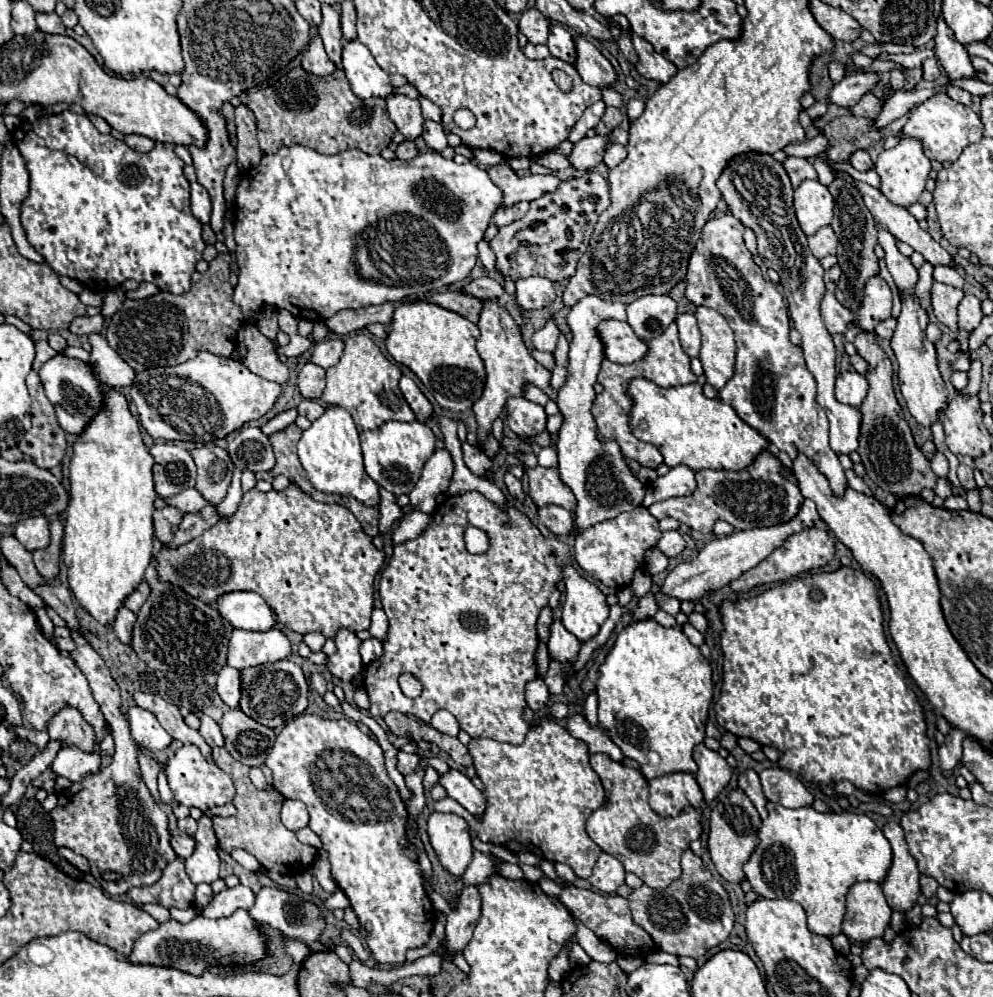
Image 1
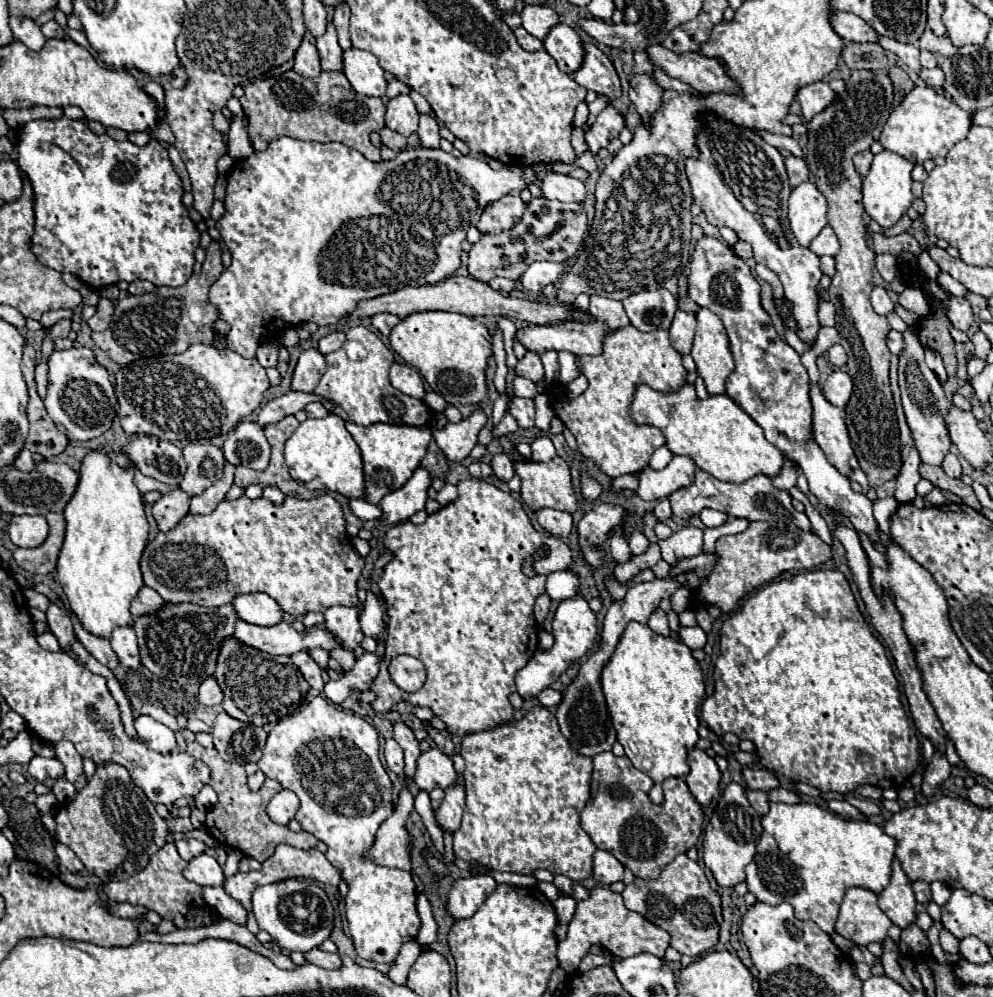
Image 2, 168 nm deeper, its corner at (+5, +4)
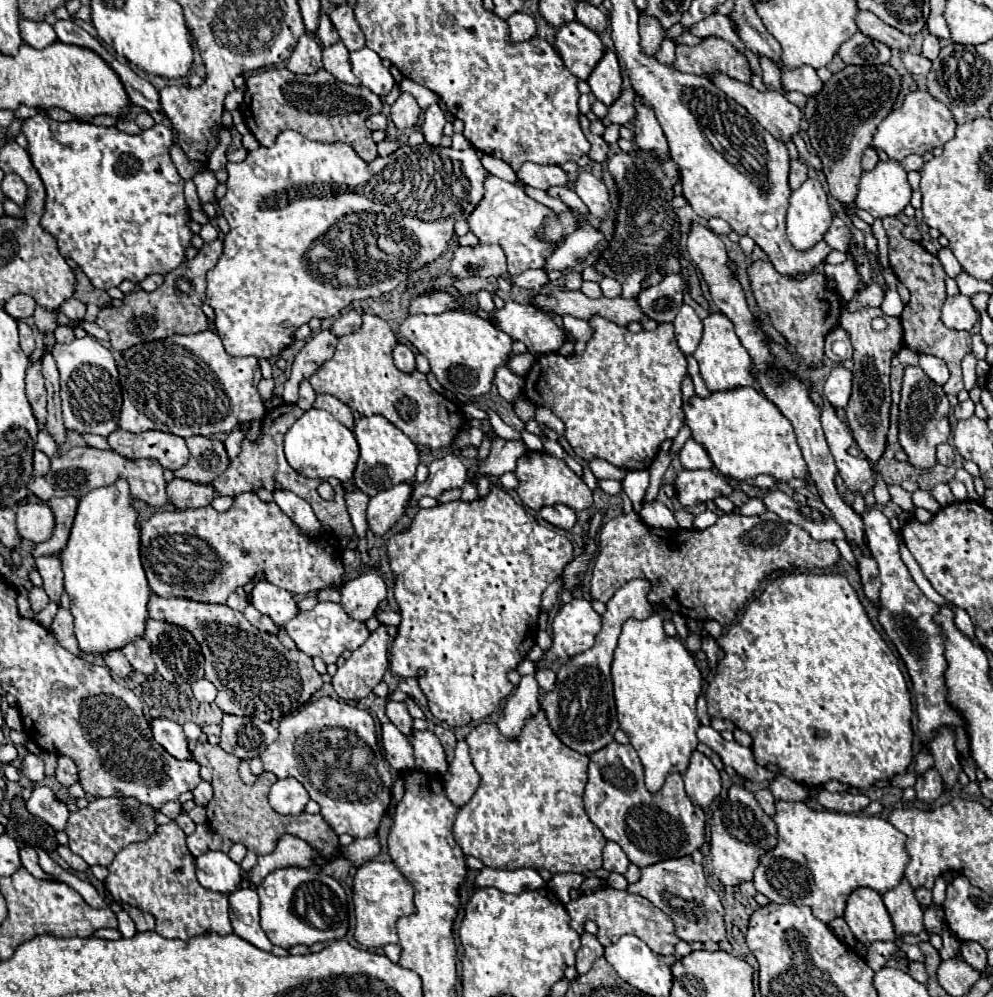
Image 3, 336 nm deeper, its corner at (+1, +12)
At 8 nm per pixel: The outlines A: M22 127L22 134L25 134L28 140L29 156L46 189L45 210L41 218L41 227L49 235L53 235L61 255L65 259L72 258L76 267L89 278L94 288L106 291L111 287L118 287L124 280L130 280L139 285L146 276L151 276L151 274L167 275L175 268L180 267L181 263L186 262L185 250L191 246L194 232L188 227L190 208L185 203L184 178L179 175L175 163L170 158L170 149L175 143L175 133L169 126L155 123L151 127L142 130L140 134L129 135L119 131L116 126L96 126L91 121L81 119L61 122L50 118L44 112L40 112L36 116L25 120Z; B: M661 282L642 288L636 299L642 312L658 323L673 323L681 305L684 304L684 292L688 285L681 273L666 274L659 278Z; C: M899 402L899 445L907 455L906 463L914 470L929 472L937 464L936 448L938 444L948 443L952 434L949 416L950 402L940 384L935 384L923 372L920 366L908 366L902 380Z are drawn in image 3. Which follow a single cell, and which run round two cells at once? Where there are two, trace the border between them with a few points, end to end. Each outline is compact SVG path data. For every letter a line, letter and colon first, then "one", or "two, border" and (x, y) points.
A: one
B: one
C: one

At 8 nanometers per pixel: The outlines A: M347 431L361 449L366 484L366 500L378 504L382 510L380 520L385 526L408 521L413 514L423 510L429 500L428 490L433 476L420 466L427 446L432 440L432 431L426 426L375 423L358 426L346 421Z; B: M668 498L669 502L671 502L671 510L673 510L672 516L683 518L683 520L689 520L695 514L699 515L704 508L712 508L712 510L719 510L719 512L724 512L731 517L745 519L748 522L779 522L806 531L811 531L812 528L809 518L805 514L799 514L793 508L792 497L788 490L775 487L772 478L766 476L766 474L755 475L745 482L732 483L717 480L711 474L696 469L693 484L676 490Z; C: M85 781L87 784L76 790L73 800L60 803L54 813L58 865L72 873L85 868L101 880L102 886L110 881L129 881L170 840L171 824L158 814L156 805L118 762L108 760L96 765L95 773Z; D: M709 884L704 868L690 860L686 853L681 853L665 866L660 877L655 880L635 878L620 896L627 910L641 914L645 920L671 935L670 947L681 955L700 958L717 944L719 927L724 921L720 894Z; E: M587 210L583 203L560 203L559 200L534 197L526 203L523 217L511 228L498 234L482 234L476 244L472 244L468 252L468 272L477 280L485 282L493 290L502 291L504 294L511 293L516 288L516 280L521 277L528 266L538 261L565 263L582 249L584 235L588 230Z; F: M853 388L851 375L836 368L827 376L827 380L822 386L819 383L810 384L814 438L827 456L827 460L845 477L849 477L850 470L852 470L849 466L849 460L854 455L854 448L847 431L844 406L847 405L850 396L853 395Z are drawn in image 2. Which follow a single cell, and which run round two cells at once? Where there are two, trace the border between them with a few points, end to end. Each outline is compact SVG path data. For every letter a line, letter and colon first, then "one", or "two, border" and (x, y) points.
A: two, border (419, 466), (404, 483), (398, 488), (389, 491), (378, 503)
B: one
C: two, border (55, 842), (60, 841), (64, 843), (76, 855), (84, 867)
D: one
E: two, border (514, 281), (507, 277), (496, 276), (485, 282)
F: two, border (821, 386), (824, 396), (834, 405), (843, 408)

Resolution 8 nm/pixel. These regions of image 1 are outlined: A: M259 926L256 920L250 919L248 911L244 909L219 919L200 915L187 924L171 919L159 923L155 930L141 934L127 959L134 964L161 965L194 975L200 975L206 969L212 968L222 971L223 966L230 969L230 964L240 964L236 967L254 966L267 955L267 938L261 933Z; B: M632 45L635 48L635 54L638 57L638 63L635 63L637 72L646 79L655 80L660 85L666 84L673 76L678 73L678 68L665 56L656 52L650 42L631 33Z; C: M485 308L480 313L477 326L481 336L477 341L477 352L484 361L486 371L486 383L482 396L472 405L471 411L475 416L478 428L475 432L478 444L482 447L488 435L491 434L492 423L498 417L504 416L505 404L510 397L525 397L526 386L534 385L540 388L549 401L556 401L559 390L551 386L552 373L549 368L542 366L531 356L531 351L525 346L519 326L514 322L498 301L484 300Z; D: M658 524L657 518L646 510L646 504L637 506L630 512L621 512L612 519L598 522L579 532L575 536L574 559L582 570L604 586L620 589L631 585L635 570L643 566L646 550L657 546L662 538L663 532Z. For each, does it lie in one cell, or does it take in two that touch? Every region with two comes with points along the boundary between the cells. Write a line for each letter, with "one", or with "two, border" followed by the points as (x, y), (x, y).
A: one
B: one
C: one
D: one

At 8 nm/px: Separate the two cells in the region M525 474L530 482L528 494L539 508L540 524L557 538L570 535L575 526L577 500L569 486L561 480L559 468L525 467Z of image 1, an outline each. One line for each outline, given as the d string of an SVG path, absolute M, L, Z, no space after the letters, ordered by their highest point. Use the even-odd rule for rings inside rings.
M525 467L525 474L530 482L528 494L538 508L554 505L575 513L577 500L569 486L561 480L558 467Z
M543 506L538 510L540 524L546 526L553 536L570 535L575 526L574 514L561 506Z

